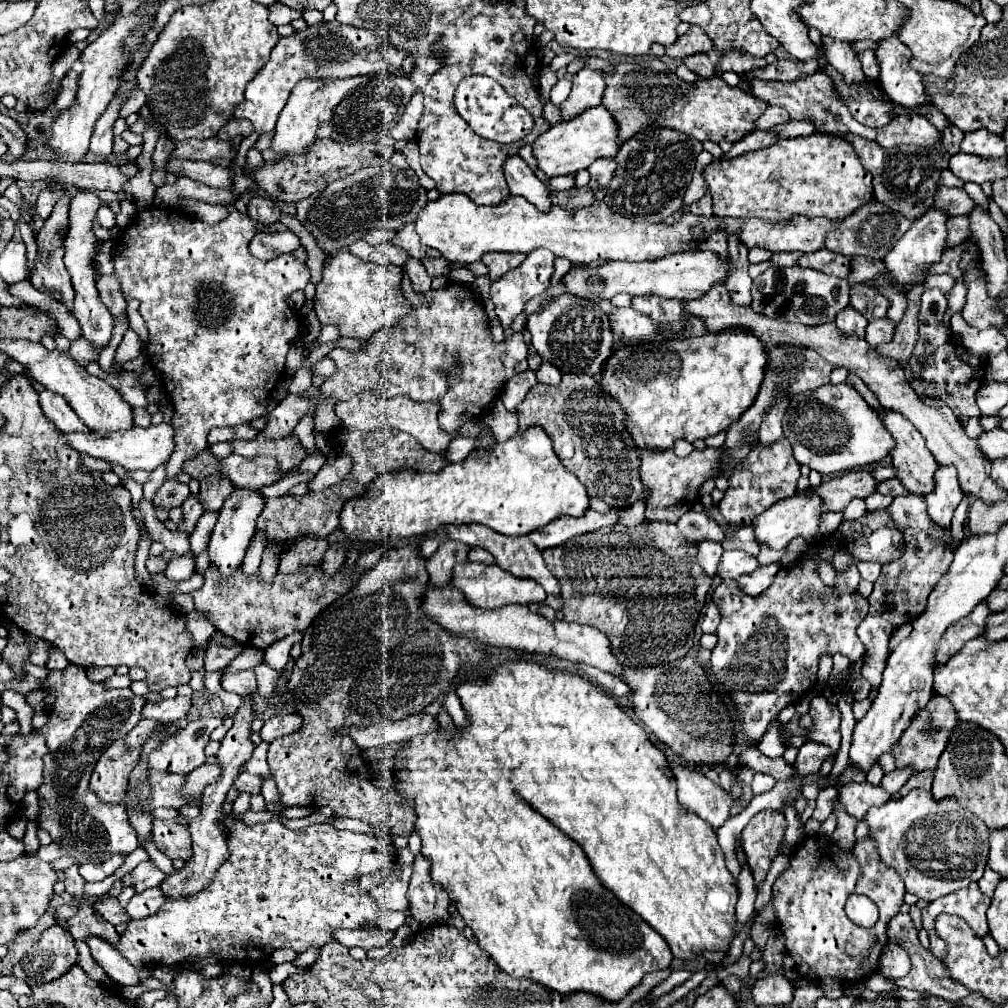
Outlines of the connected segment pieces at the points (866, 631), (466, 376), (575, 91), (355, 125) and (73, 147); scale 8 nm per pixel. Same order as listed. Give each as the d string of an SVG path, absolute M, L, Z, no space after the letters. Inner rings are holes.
M908 494L894 498L888 506L888 514L904 536L904 554L896 562L882 566L880 578L874 582L874 590L868 596L870 610L856 630L858 638L866 646L866 662L862 666L862 676L876 688L882 682L882 668L888 656L890 634L894 634L898 626L914 622L924 612L928 594L934 590L936 582L948 572L954 558L954 540L950 528L938 526L930 520L922 496Z
M404 269L402 290L404 298L416 312L416 320L398 322L390 332L390 340L384 342L384 350L374 358L368 356L368 360L362 360L360 352L352 354L344 348L334 348L330 358L336 362L336 374L326 378L322 392L326 394L326 388L366 390L370 386L388 396L402 394L416 402L432 402L440 406L440 428L454 436L464 422L476 420L484 412L484 408L500 394L502 386L514 374L528 368L528 348L522 340L522 332L515 332L500 344L494 342L482 302L478 298L470 298L468 290L460 284L430 290L424 298L420 298ZM338 354L346 356L346 362L340 362L340 368ZM368 374L372 378L368 378Z
M580 70L572 78L572 92L560 104L560 122L572 120L574 116L582 114L584 110L598 106L604 92L604 80L600 70Z
M386 72L332 82L304 80L294 88L290 100L282 108L270 148L280 156L302 156L314 142L324 138L336 142L378 142L380 136L390 134L390 130L400 122L404 104L408 104L414 92L414 82Z
M132 12L132 14L120 14L120 16L116 16L114 24L100 34L100 38L96 42L88 44L82 50L80 62L82 62L84 70L82 70L80 80L78 80L76 100L74 100L74 104L70 108L66 108L52 122L52 136L46 140L46 146L56 154L58 162L72 162L72 164L76 164L76 162L82 162L82 158L86 156L94 124L102 116L102 112L106 110L106 106L114 98L114 92L120 86L120 74L122 74L122 68L124 68L124 64L128 60L126 50L124 50L124 40L142 22L144 22L144 16L140 16L136 12Z

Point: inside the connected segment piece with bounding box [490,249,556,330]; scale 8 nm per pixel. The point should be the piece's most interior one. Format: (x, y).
(509, 294)

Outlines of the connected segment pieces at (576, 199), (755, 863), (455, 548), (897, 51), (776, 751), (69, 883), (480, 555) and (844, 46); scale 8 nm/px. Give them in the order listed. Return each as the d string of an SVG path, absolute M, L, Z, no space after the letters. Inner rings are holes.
M588 186L584 188L572 188L572 190L564 190L564 192L554 192L552 194L552 202L556 204L566 204L566 206L586 206L592 200L592 192L588 190Z
M763 810L742 830L740 846L744 848L756 884L764 882L772 858L778 854L778 846L782 840L784 840L784 816L780 811Z
M446 540L440 544L440 548L426 560L426 570L430 574L428 586L430 588L442 588L448 584L452 576L452 568L458 562L466 560L466 544L456 540Z
M890 36L876 42L874 48L878 66L880 66L880 84L888 98L908 108L928 104L924 96L922 78L916 70L910 68L910 48L906 48L898 36Z
M774 720L774 724L770 726L770 732L766 732L766 736L758 742L758 748L766 754L766 756L770 756L770 758L778 758L778 756L782 756L784 754L784 744L780 742L780 736L778 736L778 720Z
M76 864L64 870L64 884L66 884L66 890L76 896L76 900L82 898L82 894L84 894L84 878L78 874Z
M470 548L468 552L468 560L470 562L494 562L494 556L490 556L490 552L486 552L484 548Z
M822 40L824 42L824 56L826 60L842 74L846 84L866 84L866 76L858 64L856 54L852 52L848 42L838 40Z

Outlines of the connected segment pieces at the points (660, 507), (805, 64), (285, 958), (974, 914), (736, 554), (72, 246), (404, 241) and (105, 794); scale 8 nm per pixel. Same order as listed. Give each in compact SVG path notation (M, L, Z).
M718 448L694 450L686 458L678 458L672 450L670 452L642 452L638 470L640 470L642 484L646 486L650 494L650 516L646 518L650 522L654 520L676 522L696 502L698 488L702 486L702 482L718 476L718 464L722 464L722 450Z
M778 58L776 62L752 70L752 76L764 80L794 80L802 74L812 74L818 70L818 60L792 60L792 58Z
M276 950L272 956L270 956L270 962L276 966L276 964L284 964L284 962L292 962L298 954L294 950Z
M970 882L966 888L950 894L950 896L942 896L942 898L930 902L922 910L922 926L930 934L930 952L940 960L946 958L946 946L934 934L936 914L942 914L942 912L958 914L972 926L972 930L980 938L984 938L988 934L988 924L986 924L988 906L990 906L990 898L986 894L982 894L982 890L978 888L978 882Z
M728 550L722 554L720 566L718 566L718 576L724 580L738 580L744 574L752 574L758 568L758 558L744 552L744 550Z
M80 188L78 194L72 198L70 202L70 230L66 234L66 256L64 256L64 264L66 270L72 276L72 284L76 290L76 298L74 298L74 316L82 326L82 336L90 342L94 342L96 346L106 346L110 336L112 336L112 326L114 320L108 312L108 308L98 300L98 290L96 290L96 272L94 272L94 252L96 252L96 236L92 230L92 220L96 216L96 210L102 206L102 200L94 194L94 190L86 190Z
M408 222L402 230L398 230L392 242L396 246L404 248L412 258L418 258L418 260L422 260L422 256L436 256L436 254L428 254L430 248L420 244L420 238L418 238L418 234L414 230L414 222Z
M140 720L124 738L118 738L108 752L102 752L92 778L90 788L102 796L106 802L122 804L122 792L128 784L130 772L140 760L142 746L156 732L158 724L154 720Z

